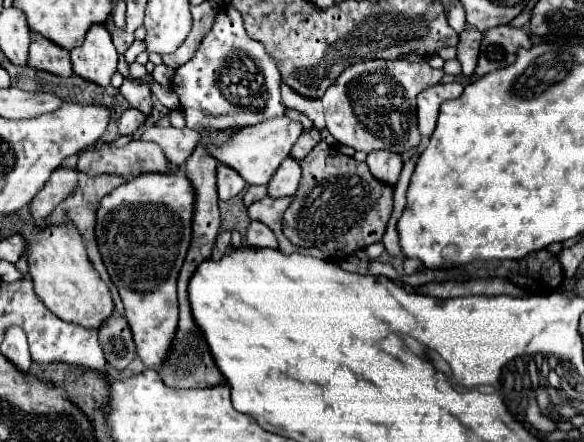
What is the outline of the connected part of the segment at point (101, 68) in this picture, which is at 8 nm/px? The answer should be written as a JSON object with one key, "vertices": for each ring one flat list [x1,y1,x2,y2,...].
{"vertices":[[94,23,88,29,82,45,70,51,70,61,76,75,98,85,108,85,116,71,118,53,112,45,112,37,106,27]]}

